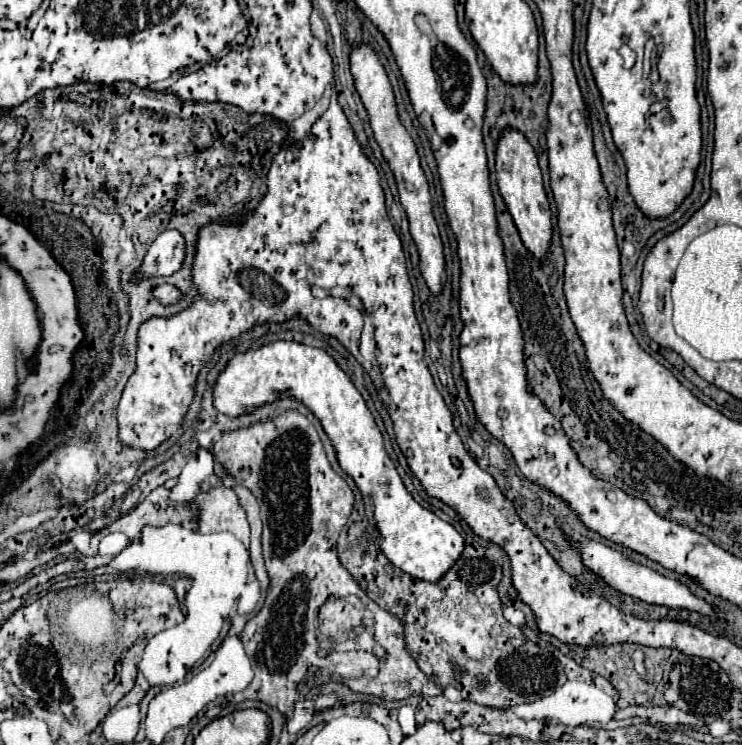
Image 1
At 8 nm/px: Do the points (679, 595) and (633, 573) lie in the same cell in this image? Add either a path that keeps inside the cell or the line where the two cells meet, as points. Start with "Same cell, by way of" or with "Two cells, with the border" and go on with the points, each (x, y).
Same cell, by way of (655, 583)

